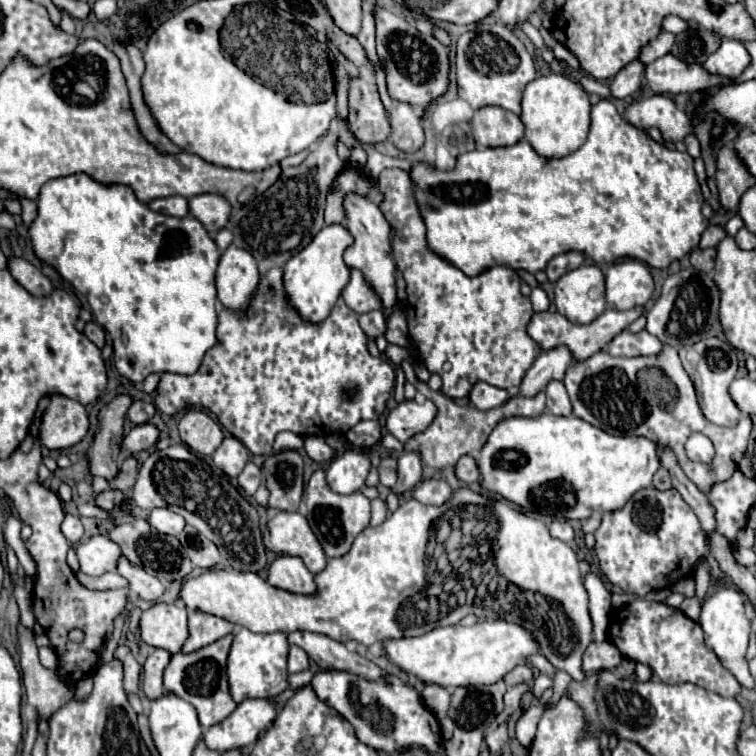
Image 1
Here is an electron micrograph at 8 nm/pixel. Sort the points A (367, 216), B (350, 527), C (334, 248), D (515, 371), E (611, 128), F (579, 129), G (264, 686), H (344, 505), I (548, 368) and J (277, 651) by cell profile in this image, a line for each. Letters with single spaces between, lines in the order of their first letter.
A
B H
C
D
E
F
G J
I

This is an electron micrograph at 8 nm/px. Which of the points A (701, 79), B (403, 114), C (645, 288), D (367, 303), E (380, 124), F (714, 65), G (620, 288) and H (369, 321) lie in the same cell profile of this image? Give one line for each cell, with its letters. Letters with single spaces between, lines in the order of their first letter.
A
B
C G
D
E
F
H

